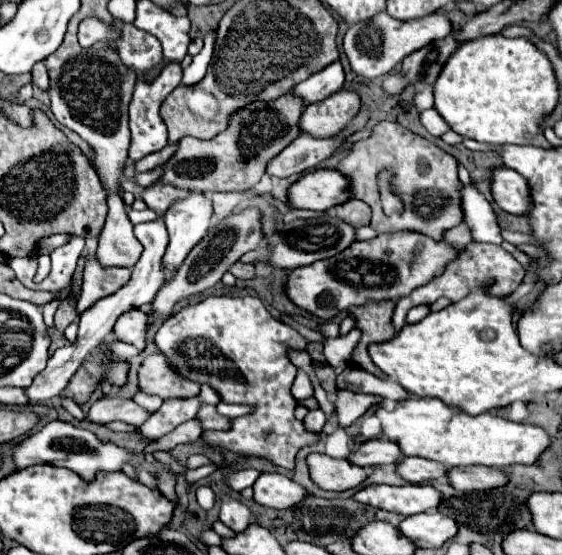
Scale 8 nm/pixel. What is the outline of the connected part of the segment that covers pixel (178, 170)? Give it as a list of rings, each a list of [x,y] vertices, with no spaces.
[[[283,95],[273,103],[261,103],[261,107],[245,107],[233,115],[225,133],[209,141],[199,141],[195,137],[181,139],[175,155],[169,163],[163,163],[163,173],[157,181],[199,193],[251,189],[265,175],[265,163],[299,135],[297,123],[301,111],[303,103],[293,99],[293,95]]]

